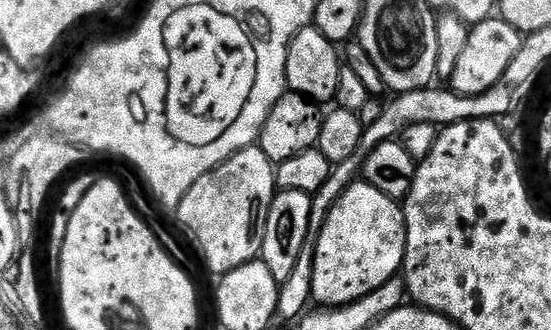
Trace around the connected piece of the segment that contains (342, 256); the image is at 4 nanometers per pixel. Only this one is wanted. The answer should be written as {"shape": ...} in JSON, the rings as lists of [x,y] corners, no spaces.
{"shape":[[[356,180],[343,193],[341,200],[337,200],[337,204],[325,220],[325,228],[321,228],[313,260],[312,299],[320,307],[334,308],[348,306],[351,302],[369,296],[369,292],[381,288],[389,279],[396,277],[402,271],[406,239],[407,229],[402,205],[396,199],[385,196],[385,192],[377,192],[377,188],[373,188],[368,182]]]}

